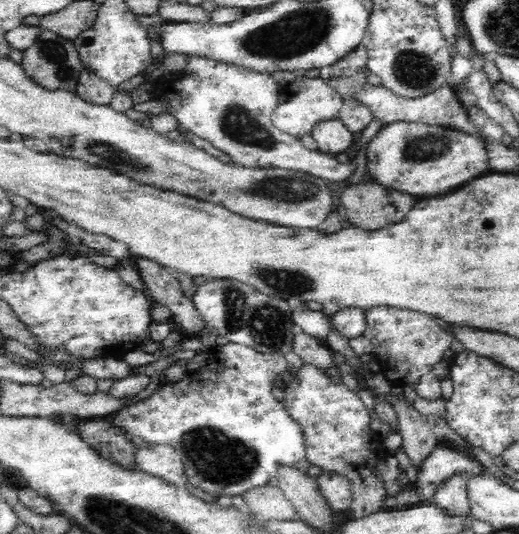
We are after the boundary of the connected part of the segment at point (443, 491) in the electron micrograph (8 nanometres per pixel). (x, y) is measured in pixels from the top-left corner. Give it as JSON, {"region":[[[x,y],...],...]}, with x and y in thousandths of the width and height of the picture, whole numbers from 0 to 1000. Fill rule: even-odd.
{"region":[[[875,893],[859,904],[850,906],[836,927],[830,942],[854,955],[865,970],[904,970],[906,942],[900,931],[900,901],[906,893]]]}

